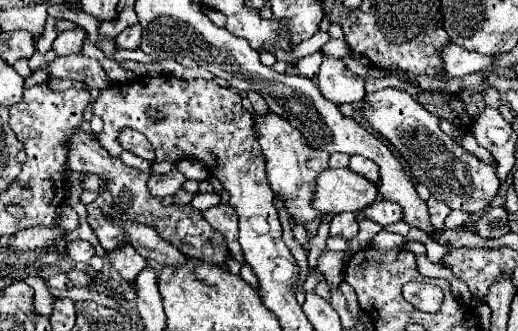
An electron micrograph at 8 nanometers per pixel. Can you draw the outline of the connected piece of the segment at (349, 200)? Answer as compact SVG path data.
M326 168L316 182L314 206L322 214L358 212L378 198L378 186L350 168Z

